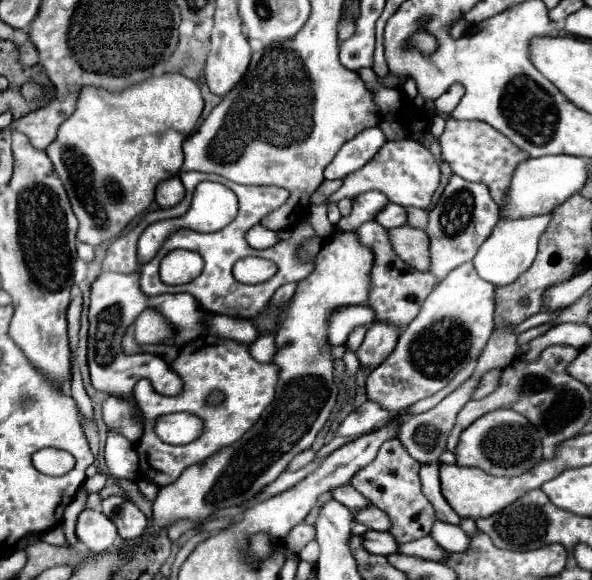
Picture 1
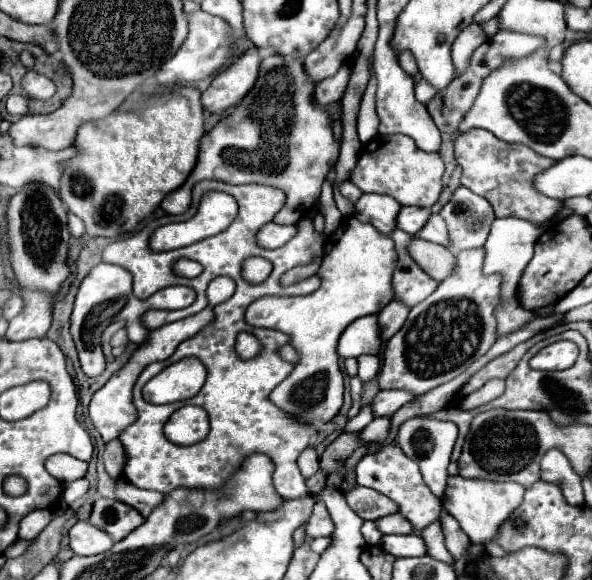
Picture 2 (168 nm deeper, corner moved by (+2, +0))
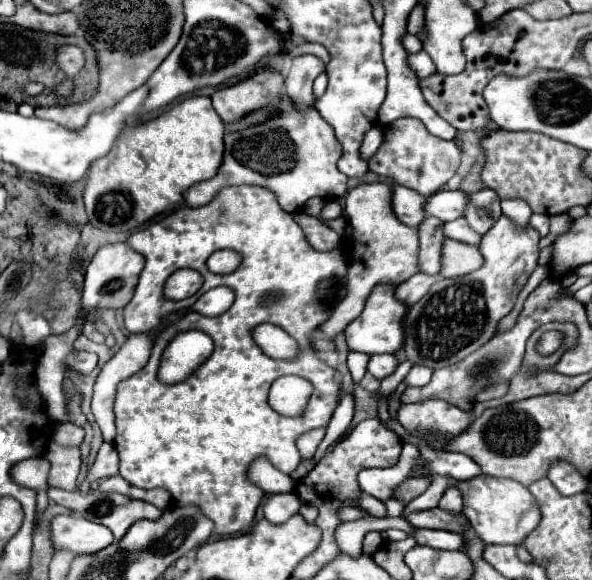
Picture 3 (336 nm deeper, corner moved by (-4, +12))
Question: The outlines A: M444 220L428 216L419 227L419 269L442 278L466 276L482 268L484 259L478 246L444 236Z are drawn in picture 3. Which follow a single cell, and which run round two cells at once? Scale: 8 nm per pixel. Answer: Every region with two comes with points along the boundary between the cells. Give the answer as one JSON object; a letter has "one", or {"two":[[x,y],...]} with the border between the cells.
{"A":{"two":[[446,239],[441,246],[440,274]]}}

